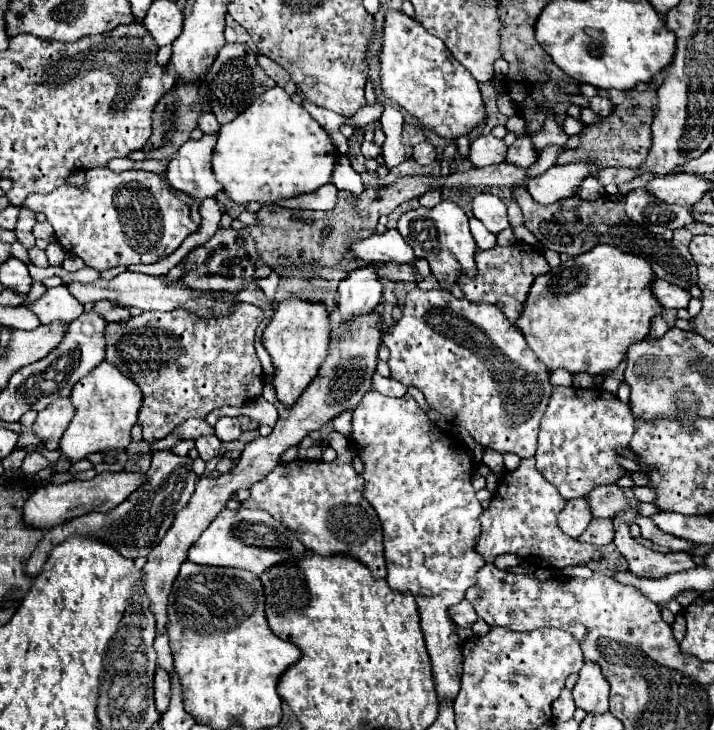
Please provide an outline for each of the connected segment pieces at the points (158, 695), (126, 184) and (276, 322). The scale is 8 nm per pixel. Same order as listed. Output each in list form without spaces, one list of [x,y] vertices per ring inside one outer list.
[[[160,666],[156,668],[156,674],[154,674],[154,700],[156,700],[158,712],[162,714],[170,702],[170,676]]]
[[[92,168],[86,170],[86,184],[82,188],[64,184],[50,194],[28,194],[28,200],[24,200],[24,208],[44,212],[46,220],[54,228],[56,242],[66,252],[76,254],[84,260],[86,266],[98,272],[114,266],[158,262],[160,258],[172,254],[188,234],[198,230],[198,226],[190,220],[190,208],[168,190],[166,182],[158,174],[148,170],[128,170],[116,174],[108,168]]]
[[[290,294],[286,300],[282,300],[270,324],[264,328],[262,344],[268,350],[272,364],[274,364],[274,388],[278,398],[286,404],[292,404],[312,382],[312,378],[318,374],[320,364],[326,358],[328,342],[330,342],[330,320],[328,310],[324,302],[318,300],[304,300],[296,294]]]

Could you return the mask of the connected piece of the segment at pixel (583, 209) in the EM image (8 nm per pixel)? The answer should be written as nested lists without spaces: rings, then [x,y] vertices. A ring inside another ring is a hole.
[[[514,188],[512,196],[518,200],[522,208],[524,226],[538,238],[538,242],[542,242],[544,248],[550,248],[566,256],[580,256],[598,244],[610,244],[622,252],[640,256],[646,262],[650,262],[654,274],[660,280],[678,284],[684,290],[690,290],[696,284],[696,264],[688,252],[688,246],[680,244],[678,240],[666,240],[664,236],[648,234],[644,228],[630,222],[624,212],[622,194],[600,196],[598,200],[592,200],[592,202],[572,196],[572,198],[554,202],[550,206],[534,202],[526,188]]]

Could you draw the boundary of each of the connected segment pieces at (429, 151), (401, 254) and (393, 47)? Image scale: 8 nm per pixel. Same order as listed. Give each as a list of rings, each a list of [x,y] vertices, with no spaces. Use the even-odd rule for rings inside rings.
[[[420,142],[420,144],[416,144],[416,146],[412,148],[412,158],[414,158],[418,164],[422,164],[422,166],[434,162],[436,156],[438,156],[438,154],[436,154],[434,146],[428,144],[428,142]]]
[[[388,230],[386,234],[374,234],[364,242],[356,242],[350,246],[356,258],[364,260],[366,264],[372,262],[394,262],[394,264],[414,264],[416,254],[404,242],[404,238],[396,230]]]
[[[390,10],[384,20],[380,48],[380,92],[414,116],[426,130],[446,140],[466,136],[486,116],[478,82],[452,58],[444,42],[428,34],[414,18]]]

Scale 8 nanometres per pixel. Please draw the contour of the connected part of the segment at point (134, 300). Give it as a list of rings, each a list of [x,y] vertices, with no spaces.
[[[122,272],[118,274],[116,278],[112,280],[104,280],[104,278],[98,278],[90,284],[80,284],[80,282],[70,282],[68,284],[68,290],[72,292],[72,296],[82,304],[82,306],[88,306],[88,304],[94,304],[96,300],[110,300],[118,306],[124,306],[124,308],[130,308],[130,306],[136,306],[140,310],[160,310],[160,312],[166,312],[166,310],[172,310],[172,308],[186,308],[186,310],[192,310],[194,314],[200,314],[204,318],[208,318],[210,314],[226,314],[228,310],[232,310],[232,302],[224,302],[224,300],[218,300],[218,298],[212,298],[212,294],[206,294],[206,292],[196,292],[196,290],[190,290],[186,284],[182,284],[180,280],[176,284],[166,284],[162,276],[148,276],[148,274],[138,274],[138,272]]]

